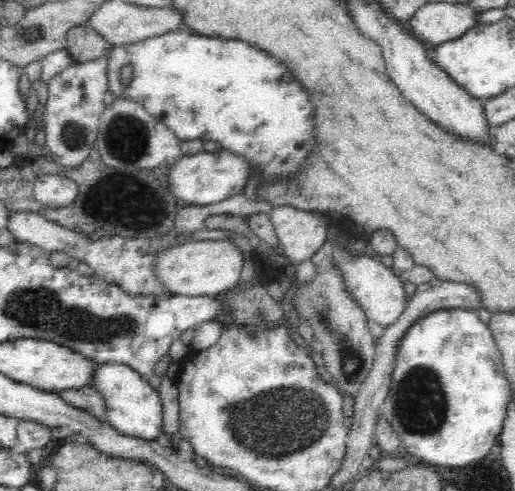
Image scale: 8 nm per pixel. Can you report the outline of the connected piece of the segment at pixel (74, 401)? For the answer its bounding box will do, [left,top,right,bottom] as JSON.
[56,386,107,421]

